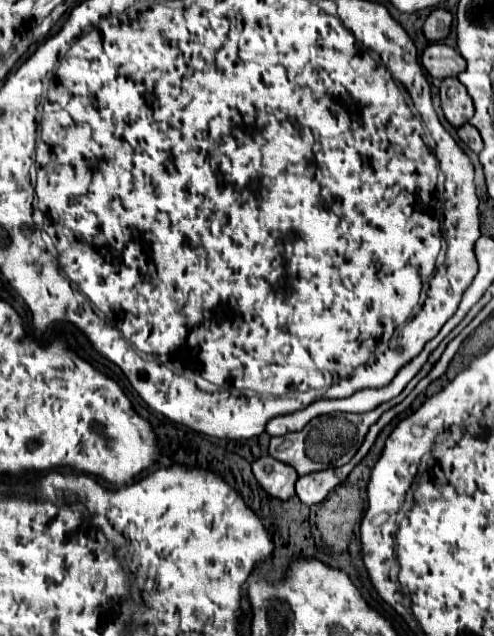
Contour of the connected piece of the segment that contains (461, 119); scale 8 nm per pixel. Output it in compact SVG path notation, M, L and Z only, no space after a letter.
M447 77L441 81L441 107L453 127L461 127L475 115L473 101L457 77Z

